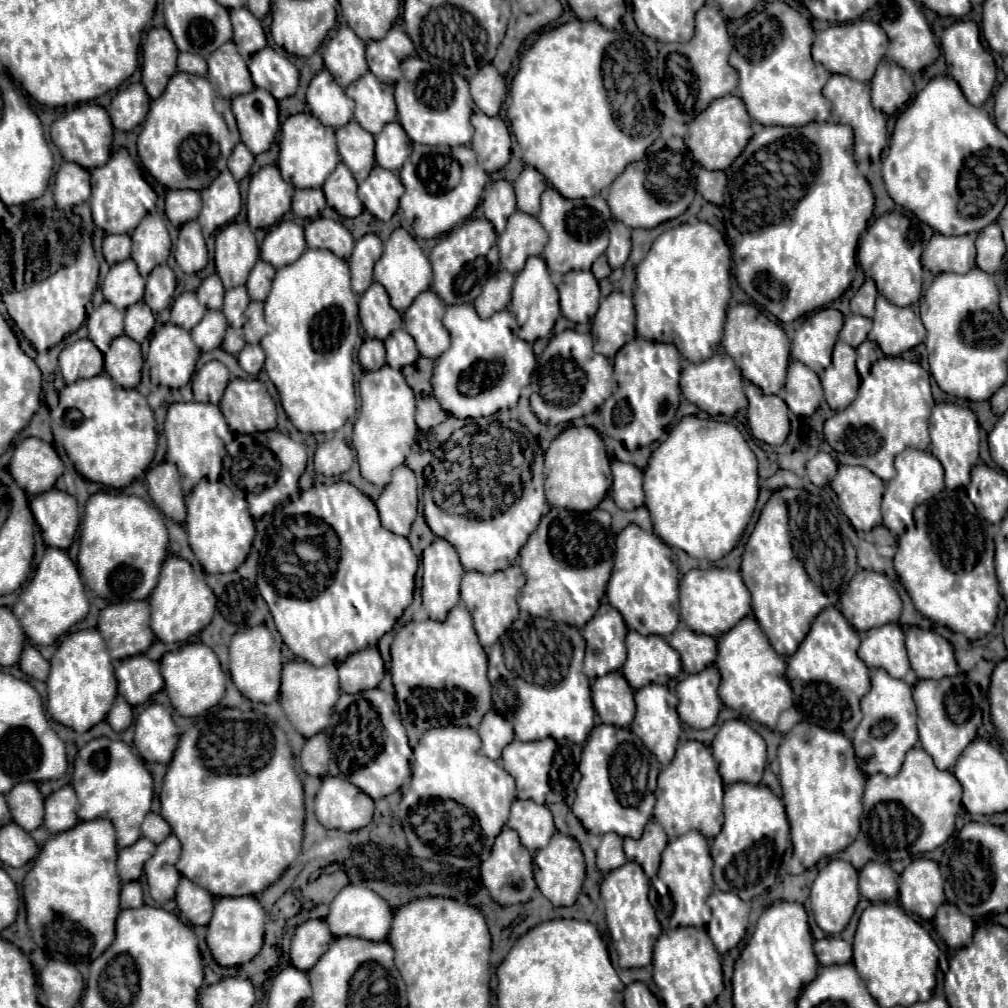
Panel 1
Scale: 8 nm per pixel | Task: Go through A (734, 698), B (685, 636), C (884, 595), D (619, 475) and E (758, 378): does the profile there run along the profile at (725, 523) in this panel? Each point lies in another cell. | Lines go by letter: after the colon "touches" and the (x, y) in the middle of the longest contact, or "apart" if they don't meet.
A: apart
B: apart
C: apart
D: touches (643, 488)
E: apart

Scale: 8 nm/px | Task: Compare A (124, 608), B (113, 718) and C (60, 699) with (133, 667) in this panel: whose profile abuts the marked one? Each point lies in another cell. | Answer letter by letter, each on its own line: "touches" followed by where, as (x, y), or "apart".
A: touches (130, 655)
B: touches (125, 699)
C: touches (116, 679)

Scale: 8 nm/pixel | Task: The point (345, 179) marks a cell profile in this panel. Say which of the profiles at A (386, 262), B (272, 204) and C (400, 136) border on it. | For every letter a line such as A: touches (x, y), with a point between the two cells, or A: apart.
A: apart
B: apart
C: apart

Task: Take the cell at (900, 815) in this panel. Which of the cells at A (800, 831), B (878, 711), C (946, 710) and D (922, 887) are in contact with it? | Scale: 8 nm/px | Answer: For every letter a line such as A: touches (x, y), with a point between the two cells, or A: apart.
A: touches (860, 828)
B: touches (898, 771)
C: touches (932, 759)
D: touches (914, 857)

